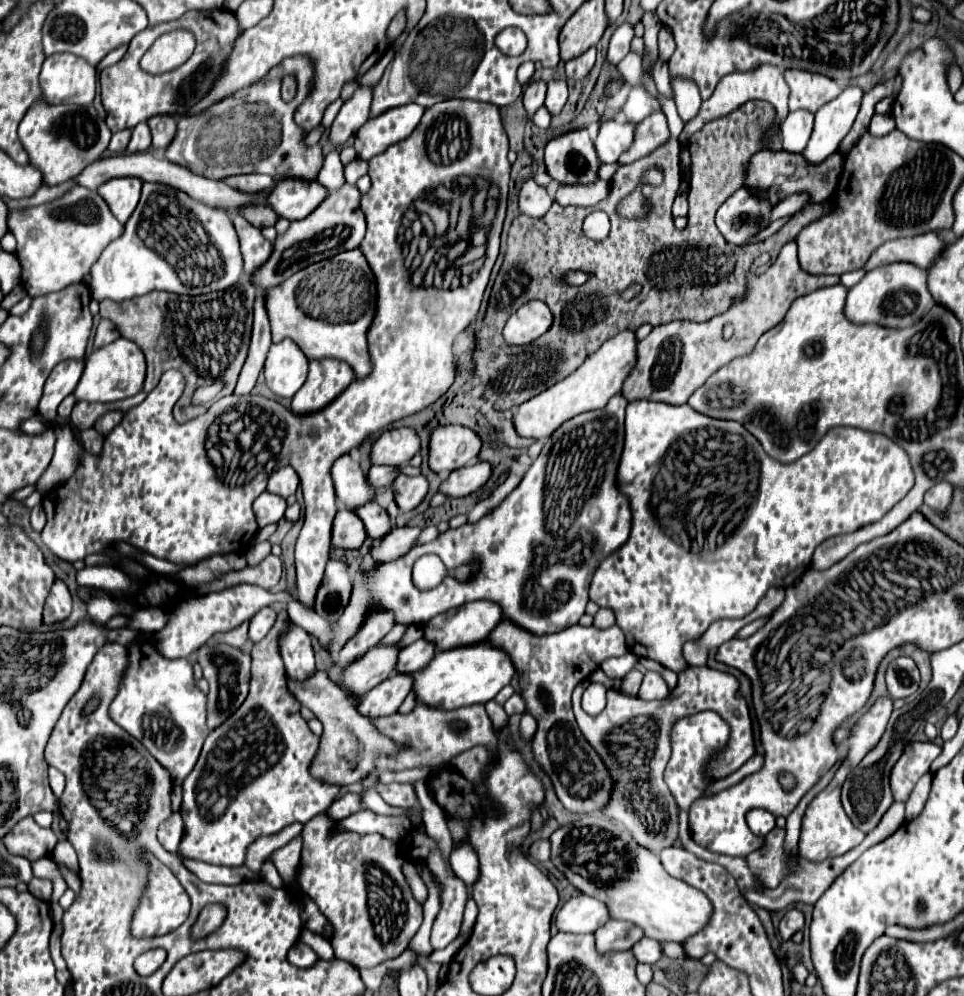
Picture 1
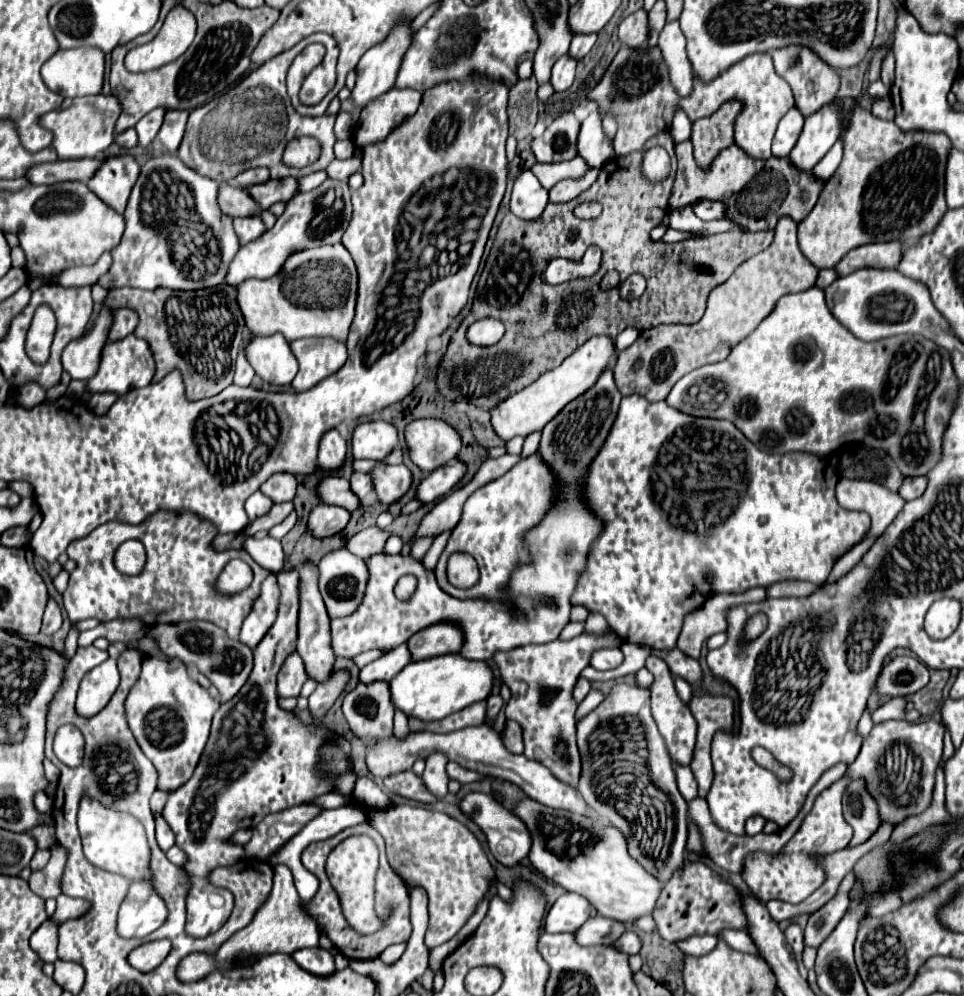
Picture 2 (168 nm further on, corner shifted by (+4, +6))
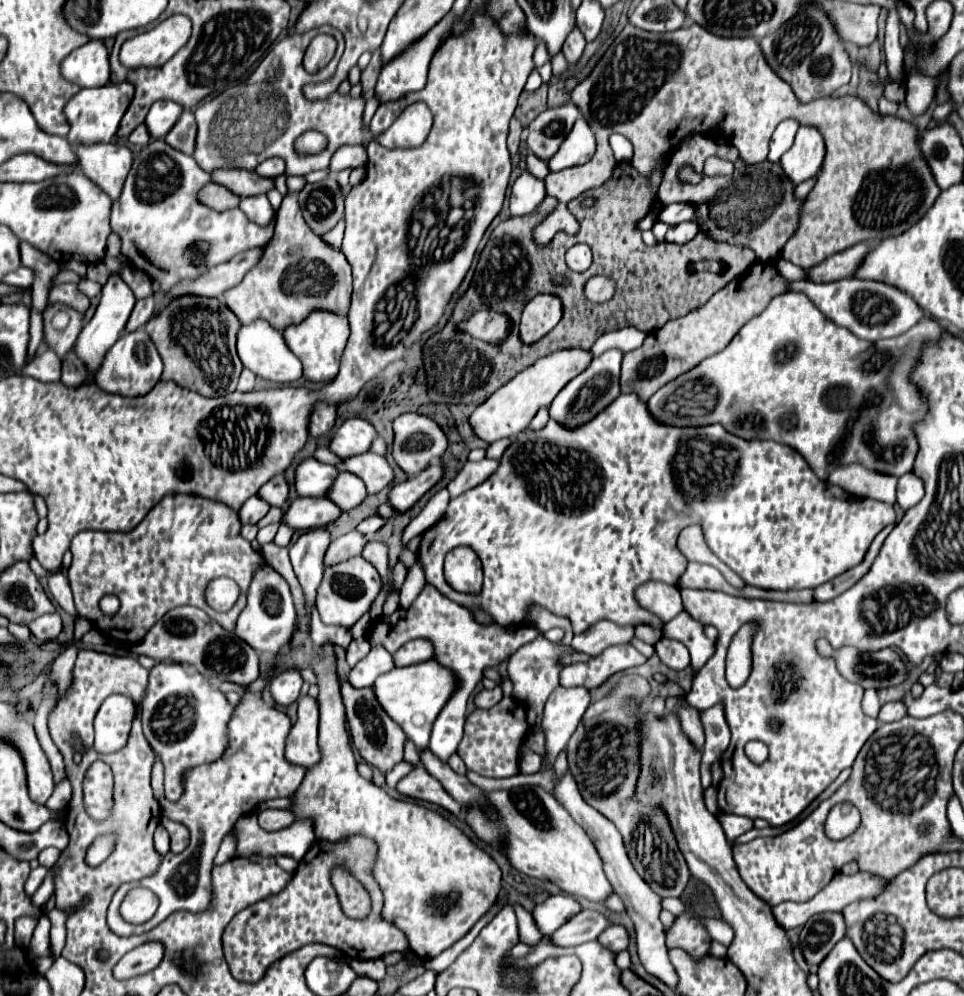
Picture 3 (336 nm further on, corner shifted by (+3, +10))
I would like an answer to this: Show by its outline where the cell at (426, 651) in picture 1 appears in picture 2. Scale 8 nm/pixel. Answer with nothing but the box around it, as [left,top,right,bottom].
[358,645,410,683]

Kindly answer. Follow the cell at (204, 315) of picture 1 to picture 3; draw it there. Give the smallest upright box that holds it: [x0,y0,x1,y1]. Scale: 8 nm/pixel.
[145,297,243,397]

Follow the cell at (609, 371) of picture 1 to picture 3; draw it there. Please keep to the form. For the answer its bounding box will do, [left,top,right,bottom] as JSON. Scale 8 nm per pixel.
[469,349,593,443]

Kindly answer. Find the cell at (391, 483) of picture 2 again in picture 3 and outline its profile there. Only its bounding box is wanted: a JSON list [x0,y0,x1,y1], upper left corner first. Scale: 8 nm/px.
[337,451,393,493]

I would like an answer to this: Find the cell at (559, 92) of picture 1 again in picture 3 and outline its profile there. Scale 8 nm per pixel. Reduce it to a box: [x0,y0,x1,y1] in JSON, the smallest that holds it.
[563,27,587,65]

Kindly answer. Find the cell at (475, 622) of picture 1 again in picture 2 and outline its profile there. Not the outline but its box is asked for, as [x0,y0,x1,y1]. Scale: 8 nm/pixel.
[408,621,464,661]

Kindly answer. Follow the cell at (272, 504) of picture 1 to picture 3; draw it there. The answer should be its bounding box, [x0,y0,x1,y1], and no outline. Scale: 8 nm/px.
[239,495,269,525]

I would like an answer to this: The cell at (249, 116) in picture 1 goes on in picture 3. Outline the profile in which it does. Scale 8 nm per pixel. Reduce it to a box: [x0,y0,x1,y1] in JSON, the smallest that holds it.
[193,27,431,175]

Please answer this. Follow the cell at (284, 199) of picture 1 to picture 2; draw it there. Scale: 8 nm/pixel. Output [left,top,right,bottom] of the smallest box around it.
[248,177,298,209]

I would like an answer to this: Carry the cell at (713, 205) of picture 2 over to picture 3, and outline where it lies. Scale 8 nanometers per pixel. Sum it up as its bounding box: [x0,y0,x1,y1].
[657,203,695,225]

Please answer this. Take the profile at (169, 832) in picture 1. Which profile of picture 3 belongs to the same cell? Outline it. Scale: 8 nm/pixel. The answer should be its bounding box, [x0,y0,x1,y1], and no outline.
[153,825,169,857]

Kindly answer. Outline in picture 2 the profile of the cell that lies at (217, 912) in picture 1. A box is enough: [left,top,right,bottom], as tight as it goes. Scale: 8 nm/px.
[162,573,352,937]

